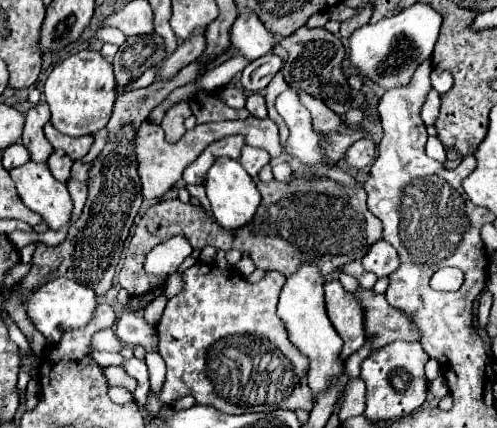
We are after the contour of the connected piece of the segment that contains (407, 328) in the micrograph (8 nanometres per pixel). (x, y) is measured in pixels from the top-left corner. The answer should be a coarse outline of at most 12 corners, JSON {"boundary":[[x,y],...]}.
{"boundary":[[358,288],[366,344],[372,352],[394,340],[418,340],[410,318],[384,294]]}

